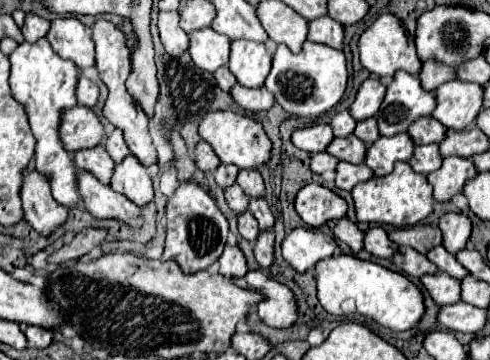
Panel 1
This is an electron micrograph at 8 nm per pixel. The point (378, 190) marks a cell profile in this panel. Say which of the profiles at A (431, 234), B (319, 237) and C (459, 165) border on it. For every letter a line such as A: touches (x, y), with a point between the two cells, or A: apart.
A: touches (408, 226)
B: apart
C: touches (432, 187)

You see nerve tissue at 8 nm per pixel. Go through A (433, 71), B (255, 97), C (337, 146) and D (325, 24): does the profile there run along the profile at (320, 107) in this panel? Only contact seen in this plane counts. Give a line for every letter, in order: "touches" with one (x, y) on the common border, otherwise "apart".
A: apart
B: touches (270, 92)
C: apart
D: touches (325, 44)

